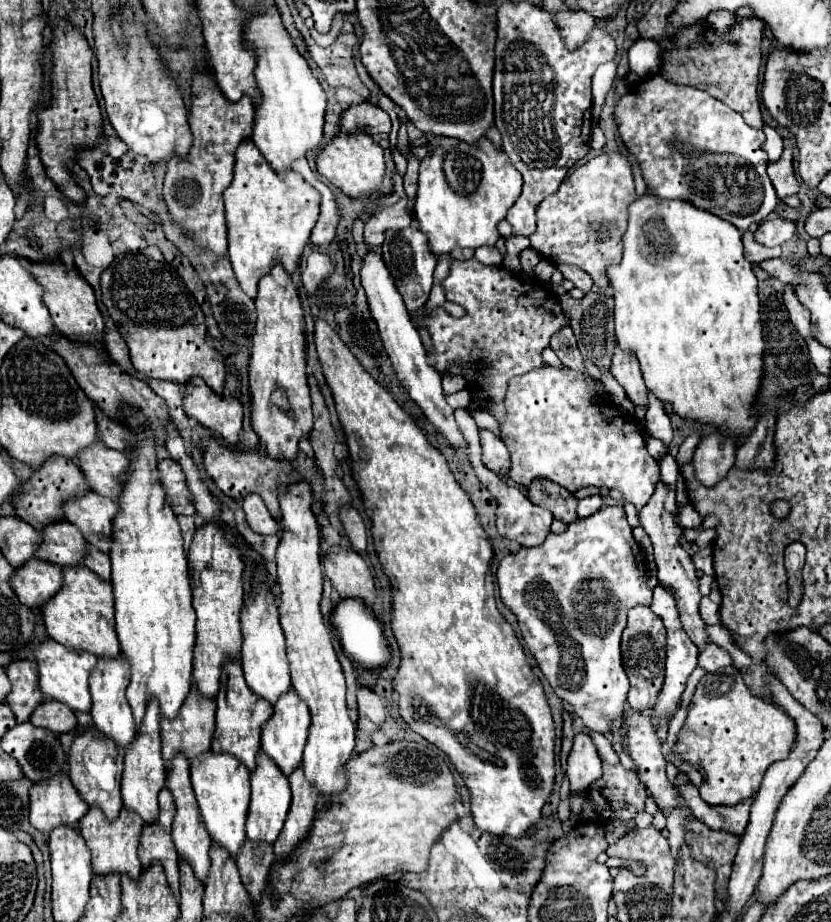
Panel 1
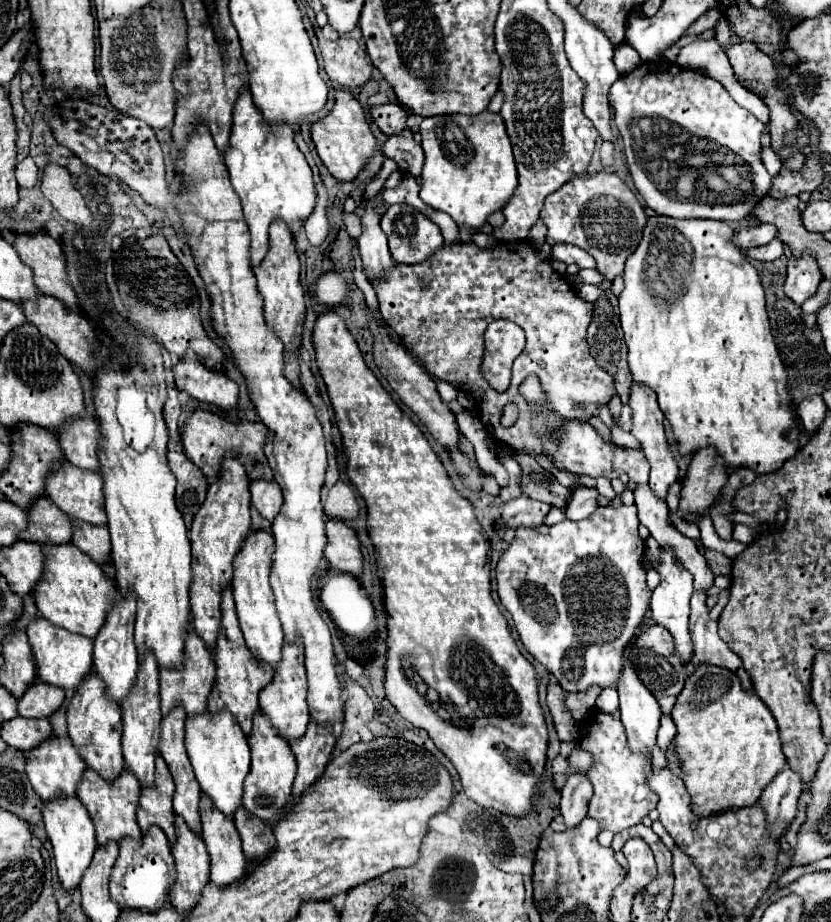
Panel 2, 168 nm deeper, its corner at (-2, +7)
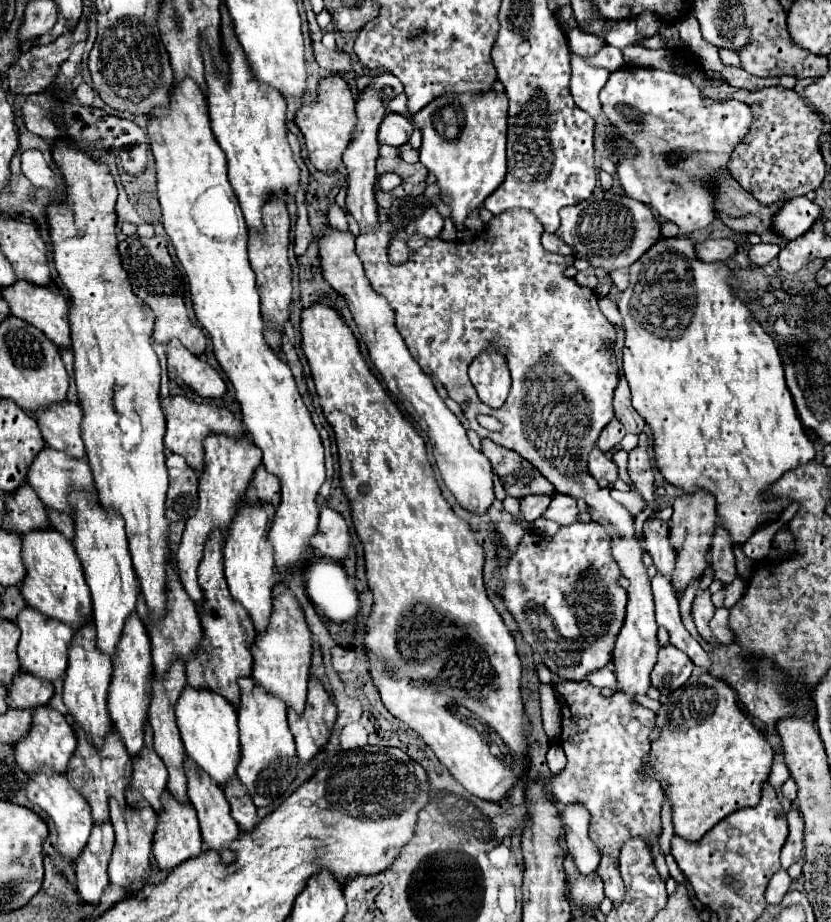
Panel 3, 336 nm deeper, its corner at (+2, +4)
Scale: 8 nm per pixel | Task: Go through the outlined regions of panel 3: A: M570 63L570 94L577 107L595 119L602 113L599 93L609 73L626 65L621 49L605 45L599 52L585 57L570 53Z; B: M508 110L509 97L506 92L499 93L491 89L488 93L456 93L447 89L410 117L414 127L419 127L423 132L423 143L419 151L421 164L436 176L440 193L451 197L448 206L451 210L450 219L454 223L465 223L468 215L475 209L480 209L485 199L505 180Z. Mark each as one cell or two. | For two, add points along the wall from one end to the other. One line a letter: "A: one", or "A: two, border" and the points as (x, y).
A: two, border (584, 57), (592, 66), (610, 71)
B: one

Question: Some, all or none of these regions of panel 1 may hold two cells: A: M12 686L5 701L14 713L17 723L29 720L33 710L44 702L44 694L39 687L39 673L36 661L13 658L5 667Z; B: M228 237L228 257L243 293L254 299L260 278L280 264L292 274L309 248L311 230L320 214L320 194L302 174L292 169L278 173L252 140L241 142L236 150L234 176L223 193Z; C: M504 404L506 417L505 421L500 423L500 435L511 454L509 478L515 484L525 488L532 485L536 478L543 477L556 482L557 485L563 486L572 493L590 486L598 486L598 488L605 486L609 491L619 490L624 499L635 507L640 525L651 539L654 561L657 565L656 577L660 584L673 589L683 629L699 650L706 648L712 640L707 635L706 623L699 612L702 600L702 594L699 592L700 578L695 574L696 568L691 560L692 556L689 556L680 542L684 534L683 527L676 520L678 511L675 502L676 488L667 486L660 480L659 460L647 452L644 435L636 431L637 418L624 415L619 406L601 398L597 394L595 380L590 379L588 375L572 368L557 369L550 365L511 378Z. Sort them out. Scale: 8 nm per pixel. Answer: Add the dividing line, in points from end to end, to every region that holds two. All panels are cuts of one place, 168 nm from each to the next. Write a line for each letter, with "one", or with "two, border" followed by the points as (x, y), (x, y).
A: one
B: one
C: two, border (659, 479), (654, 492), (639, 513)

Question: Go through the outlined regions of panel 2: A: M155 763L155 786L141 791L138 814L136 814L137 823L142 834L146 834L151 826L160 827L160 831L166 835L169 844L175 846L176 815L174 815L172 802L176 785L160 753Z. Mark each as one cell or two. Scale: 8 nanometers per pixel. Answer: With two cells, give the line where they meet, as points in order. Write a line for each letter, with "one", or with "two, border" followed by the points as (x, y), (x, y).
A: one

